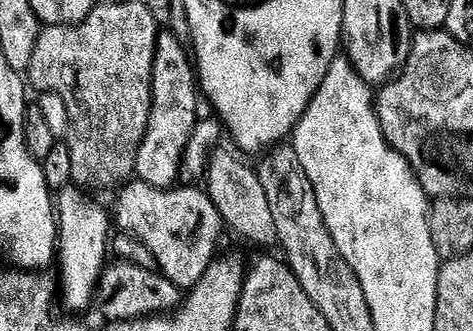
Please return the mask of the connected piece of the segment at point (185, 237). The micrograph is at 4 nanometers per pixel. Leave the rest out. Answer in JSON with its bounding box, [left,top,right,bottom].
[111,180,223,292]

